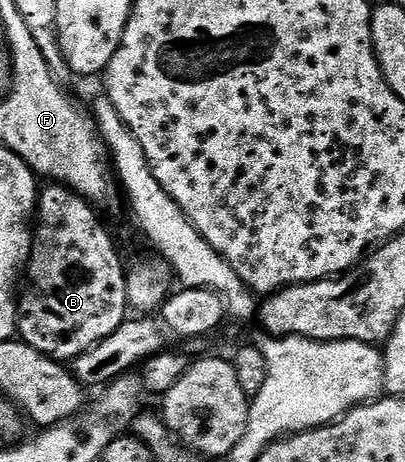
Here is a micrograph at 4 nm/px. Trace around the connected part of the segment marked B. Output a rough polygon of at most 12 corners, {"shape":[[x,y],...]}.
{"shape":[[36,201],[19,339],[71,362],[129,315],[95,207]]}

